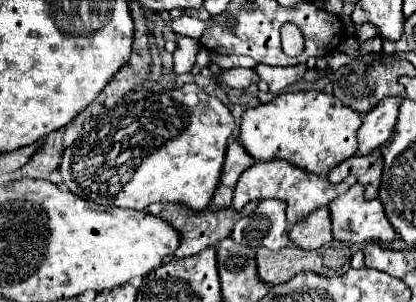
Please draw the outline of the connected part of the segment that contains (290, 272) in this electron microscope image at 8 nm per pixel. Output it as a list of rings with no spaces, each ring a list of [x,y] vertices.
[[[260,246],[256,250],[256,264],[258,264],[258,278],[268,286],[284,284],[300,272],[314,272],[320,276],[338,274],[332,268],[324,268],[320,250],[300,250],[296,246],[286,246],[278,252]]]

